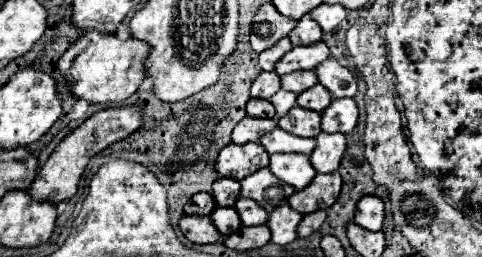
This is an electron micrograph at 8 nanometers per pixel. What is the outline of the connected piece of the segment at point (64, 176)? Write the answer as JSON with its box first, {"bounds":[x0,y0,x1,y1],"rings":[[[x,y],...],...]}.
{"bounds":[30,104,142,204],"rings":[[[132,104],[132,106],[120,106],[120,108],[104,108],[94,112],[88,120],[84,120],[76,130],[72,130],[58,146],[56,150],[50,154],[50,158],[46,160],[46,164],[40,168],[38,178],[42,180],[34,180],[34,184],[30,186],[30,194],[36,200],[46,200],[52,204],[58,204],[62,200],[68,200],[76,194],[78,190],[78,182],[80,176],[84,172],[84,168],[88,166],[90,158],[98,152],[102,152],[104,148],[108,148],[110,144],[130,136],[132,132],[136,132],[142,126],[142,106],[140,104]]]}

